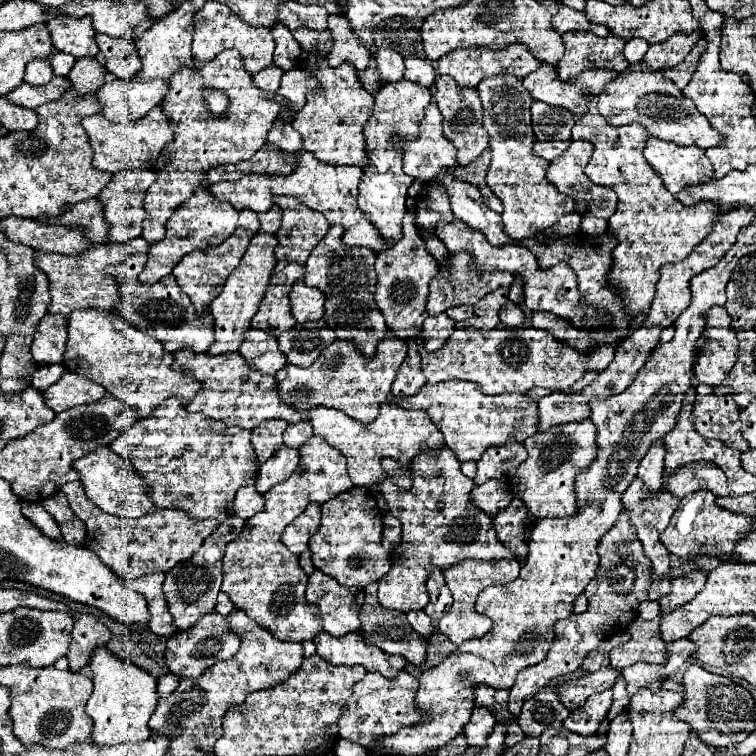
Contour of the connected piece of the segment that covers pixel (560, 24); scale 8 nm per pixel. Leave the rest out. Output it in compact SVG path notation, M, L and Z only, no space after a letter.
M561 5L557 15L553 17L553 27L559 33L584 31L593 32L599 37L607 37L609 35L609 29L605 25L591 23L586 18L585 13L571 9L571 7L565 7L565 5Z

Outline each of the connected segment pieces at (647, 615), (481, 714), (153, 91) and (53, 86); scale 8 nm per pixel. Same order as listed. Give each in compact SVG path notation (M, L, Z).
M643 601L639 606L639 617L643 619L653 619L661 611L657 601Z
M475 707L471 721L465 725L463 731L467 737L467 745L475 749L483 749L487 745L489 733L493 733L493 727L495 727L495 717L491 715L491 711L483 707Z
M115 79L97 91L101 115L109 121L129 123L147 115L149 109L159 105L169 89L169 83L153 81L123 81Z
M55 75L47 85L41 85L41 87L21 83L15 91L9 93L9 99L13 99L13 103L17 103L21 107L35 109L35 107L39 107L43 103L59 99L69 87L71 87L71 81L67 77Z

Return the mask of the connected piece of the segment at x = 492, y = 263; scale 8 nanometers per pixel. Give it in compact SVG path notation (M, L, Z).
M451 219L451 221L439 221L435 227L435 235L447 245L449 253L455 255L459 251L469 251L471 253L471 269L479 273L493 273L493 271L507 271L513 277L521 277L523 283L523 293L525 293L525 305L531 311L551 311L563 319L571 319L575 327L607 327L609 317L605 311L597 311L591 307L581 307L579 305L579 291L577 291L577 275L567 263L557 263L555 267L541 269L537 263L537 257L523 247L521 243L507 243L507 245L491 245L487 243L485 235L479 229L471 229L463 219Z

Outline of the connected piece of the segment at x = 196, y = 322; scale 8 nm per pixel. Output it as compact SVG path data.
M129 257L129 261L125 261L121 265L109 267L107 273L113 275L119 283L119 295L121 295L119 311L131 327L161 341L165 351L171 351L171 353L179 351L179 349L193 349L195 353L205 353L211 347L211 343L215 341L211 311L205 309L203 313L197 313L193 303L181 291L181 287L177 285L173 275L163 277L161 283L143 285L137 281L139 271L131 265L131 257Z

